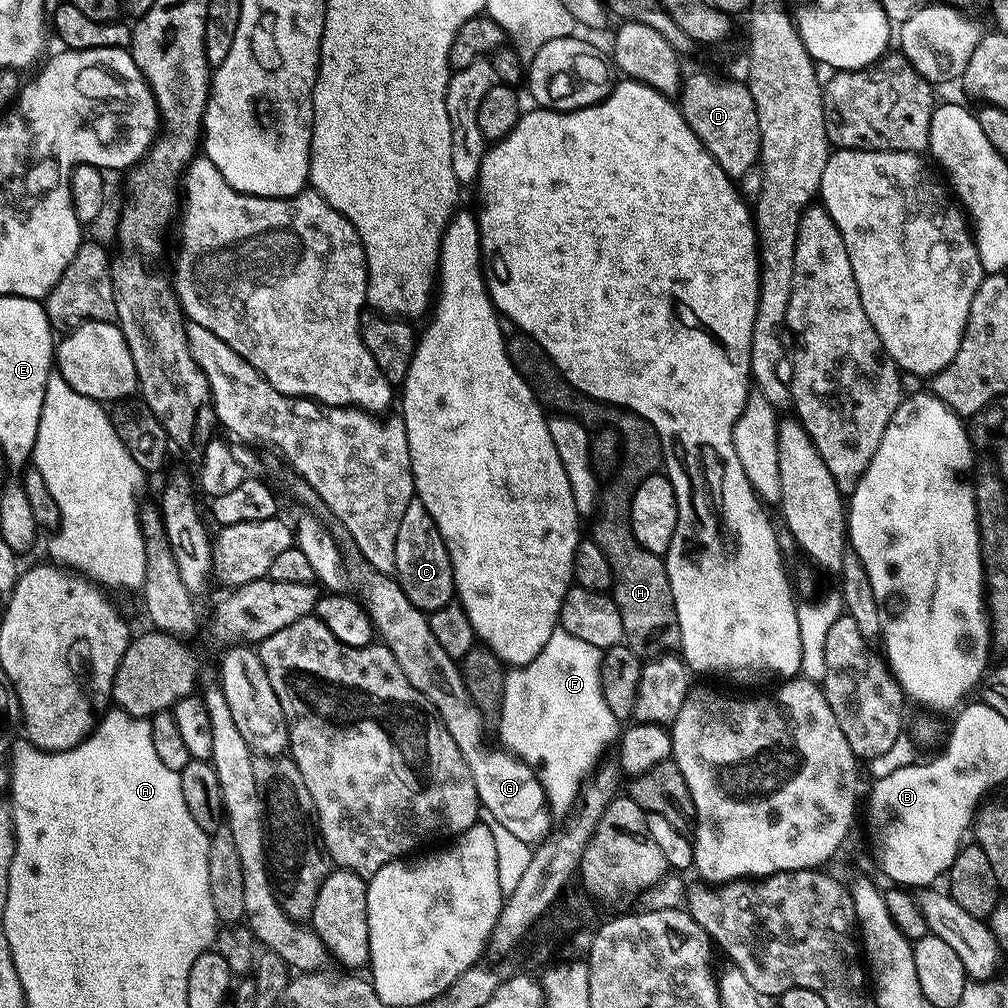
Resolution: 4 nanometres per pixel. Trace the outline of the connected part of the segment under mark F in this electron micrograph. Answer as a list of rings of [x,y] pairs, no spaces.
[[[557,630],[550,634],[550,642],[546,642],[534,662],[509,667],[504,673],[504,693],[498,717],[503,747],[535,770],[538,782],[542,782],[548,796],[548,807],[556,818],[567,817],[573,811],[585,781],[601,763],[604,747],[618,736],[618,722],[614,714],[610,714],[606,698],[602,698],[601,655],[598,646],[590,646],[590,642],[582,642],[582,638],[576,638],[574,634]]]

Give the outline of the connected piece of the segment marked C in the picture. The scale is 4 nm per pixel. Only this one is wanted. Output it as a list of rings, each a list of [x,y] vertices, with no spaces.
[[[413,498],[406,506],[406,514],[402,514],[395,558],[394,574],[400,581],[406,598],[410,598],[410,602],[414,602],[414,606],[418,606],[421,612],[431,614],[442,606],[453,603],[456,583],[452,573],[452,559],[434,518],[430,518],[430,510],[426,510],[426,506],[418,498]]]

